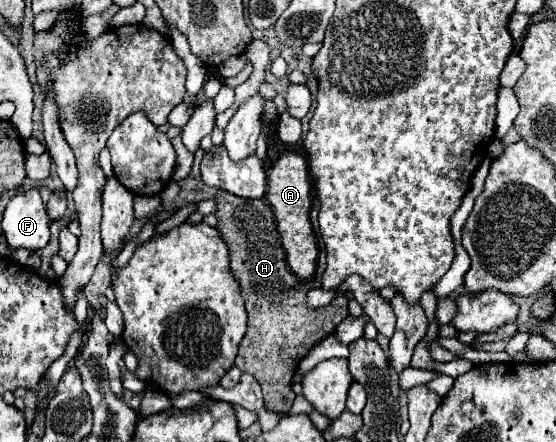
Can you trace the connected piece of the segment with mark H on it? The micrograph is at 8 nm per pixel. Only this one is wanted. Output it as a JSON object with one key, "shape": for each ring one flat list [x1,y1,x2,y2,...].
{"shape":[[219,192,213,200,217,202,217,230,229,248,231,272,241,286,241,296,247,310,247,332,241,340,235,366,243,374,247,372,257,378,269,410,287,414,295,400,291,380,299,362,317,342,331,336,335,326,349,316,347,300,345,296,337,296,323,308,313,310,307,306,305,292,307,288,319,288,323,258,319,260,319,268,313,278,299,280,287,266,285,250,279,242,277,220,265,200,247,200,229,192]]}

